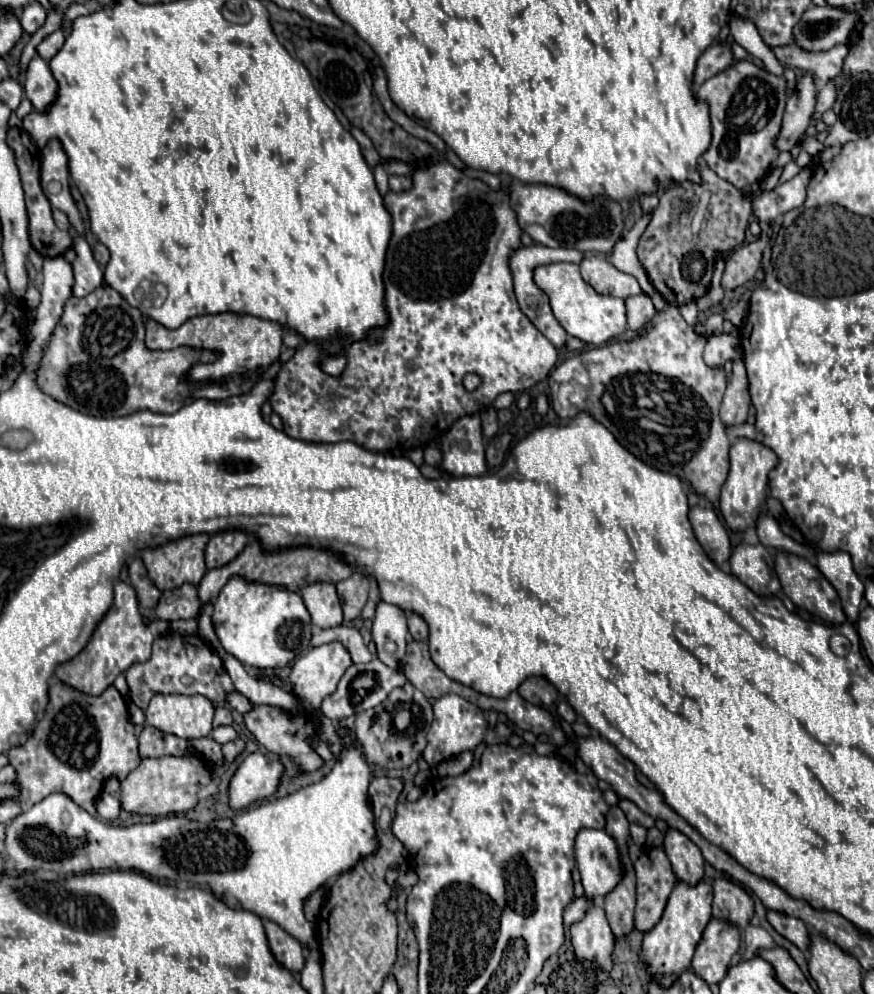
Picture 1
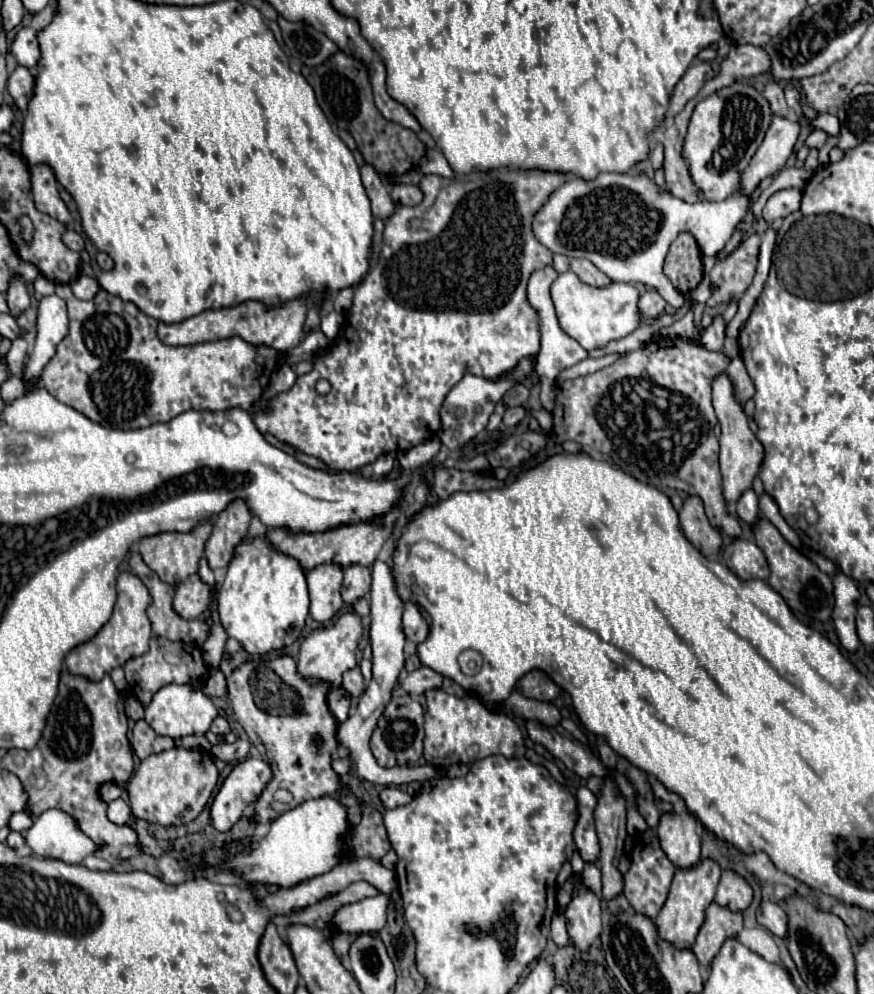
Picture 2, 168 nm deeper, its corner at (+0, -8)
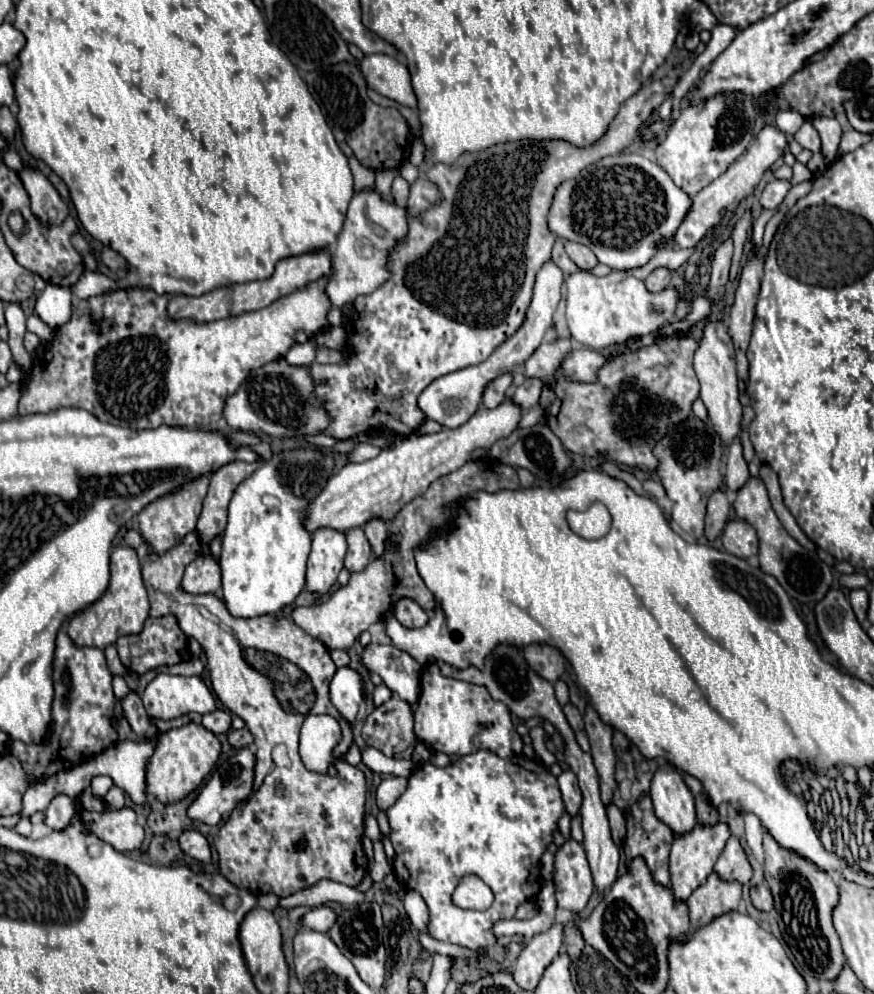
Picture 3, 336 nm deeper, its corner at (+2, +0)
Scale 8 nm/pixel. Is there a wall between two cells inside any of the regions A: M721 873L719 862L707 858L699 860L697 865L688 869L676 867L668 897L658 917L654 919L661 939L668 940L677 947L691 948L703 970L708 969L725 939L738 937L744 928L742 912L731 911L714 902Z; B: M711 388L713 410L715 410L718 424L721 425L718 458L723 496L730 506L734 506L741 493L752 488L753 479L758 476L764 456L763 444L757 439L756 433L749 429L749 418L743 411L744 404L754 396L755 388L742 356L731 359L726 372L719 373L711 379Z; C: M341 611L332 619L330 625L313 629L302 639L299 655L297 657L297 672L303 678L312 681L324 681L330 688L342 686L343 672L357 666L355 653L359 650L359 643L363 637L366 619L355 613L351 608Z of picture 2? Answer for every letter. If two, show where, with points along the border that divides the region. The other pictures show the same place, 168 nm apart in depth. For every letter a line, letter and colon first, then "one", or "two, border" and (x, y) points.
A: two, border (713, 902), (704, 911), (704, 918), (690, 947)
B: two, border (726, 372), (734, 387), (735, 396), (743, 404)
C: one

